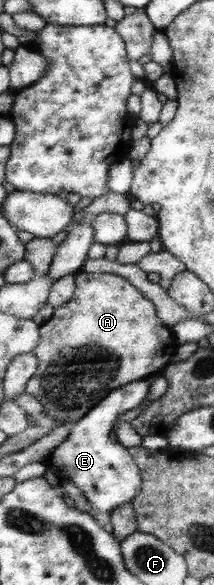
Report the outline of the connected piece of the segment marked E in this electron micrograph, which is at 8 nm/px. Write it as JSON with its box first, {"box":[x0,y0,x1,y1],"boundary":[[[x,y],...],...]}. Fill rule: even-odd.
{"box":[46,378,156,512],"boundary":[[[156,378],[138,380],[112,390],[79,422],[71,425],[70,434],[46,458],[46,470],[54,472],[60,482],[73,483],[95,506],[97,512],[109,512],[131,500],[142,490],[140,470],[125,446],[110,438],[113,422],[124,413],[146,402],[149,389]]]}

